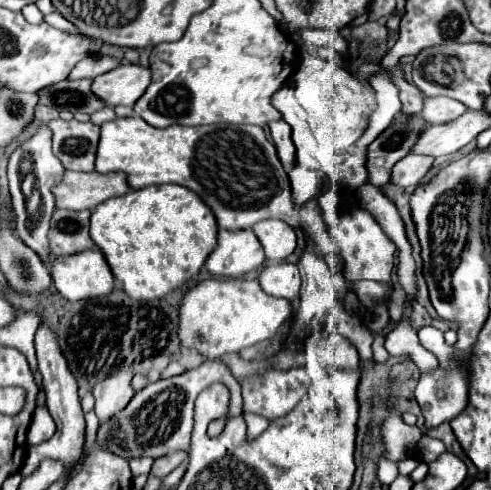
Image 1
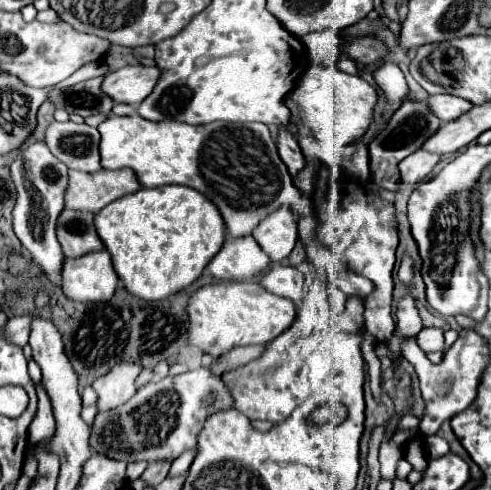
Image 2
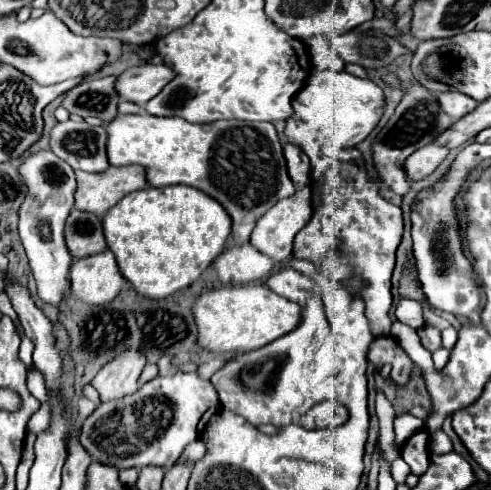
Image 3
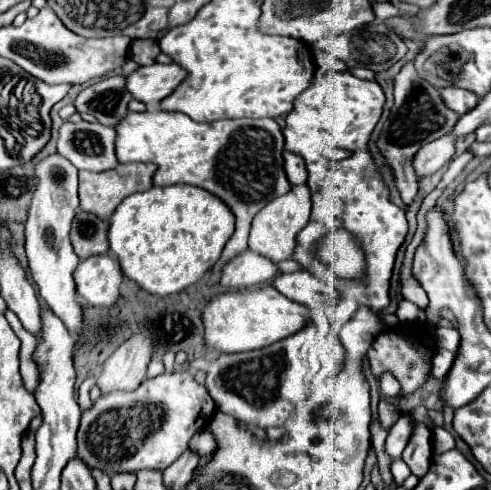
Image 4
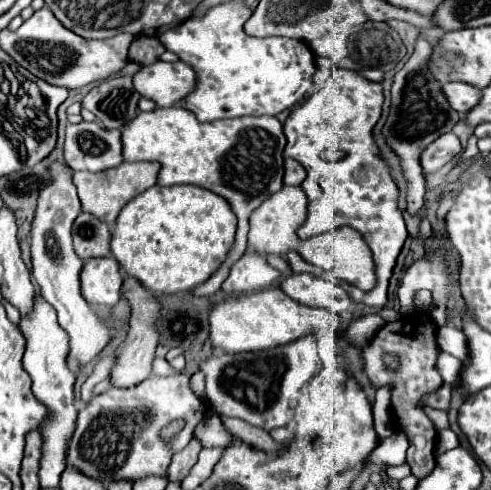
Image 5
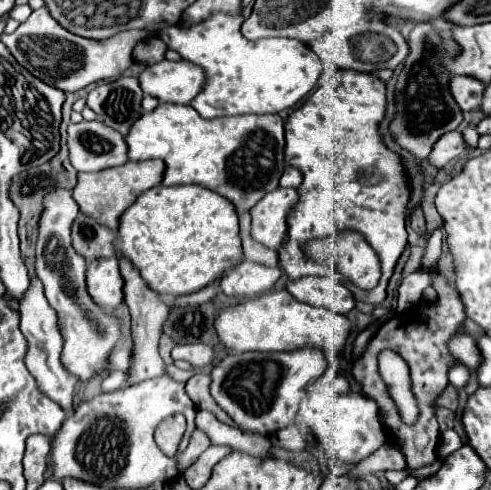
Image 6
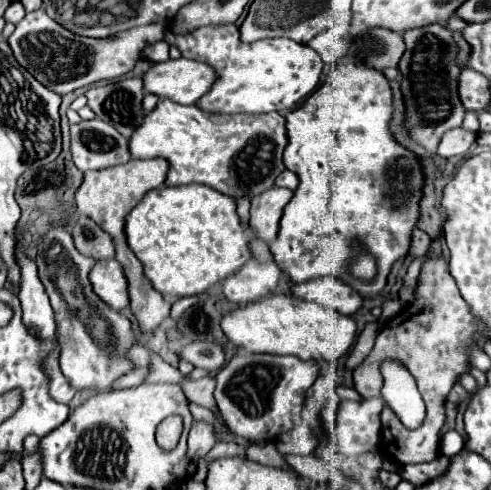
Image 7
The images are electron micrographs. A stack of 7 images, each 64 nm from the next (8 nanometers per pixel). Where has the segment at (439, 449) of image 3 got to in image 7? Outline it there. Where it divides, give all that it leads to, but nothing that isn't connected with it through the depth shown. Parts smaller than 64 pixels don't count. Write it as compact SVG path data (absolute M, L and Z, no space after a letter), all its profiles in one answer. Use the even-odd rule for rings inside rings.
M450 430L450 432L444 434L444 438L442 438L442 454L444 454L444 456L452 458L452 456L458 454L462 448L464 448L464 440L462 440L462 436L460 436L456 430Z

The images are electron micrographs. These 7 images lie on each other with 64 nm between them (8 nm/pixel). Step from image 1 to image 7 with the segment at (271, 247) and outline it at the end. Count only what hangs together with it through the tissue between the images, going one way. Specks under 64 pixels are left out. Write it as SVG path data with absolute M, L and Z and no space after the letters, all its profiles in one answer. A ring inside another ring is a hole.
M270 188L250 200L250 226L256 230L258 238L270 244L276 240L278 232L278 222L282 216L284 206L290 202L294 196L292 190L288 188Z

